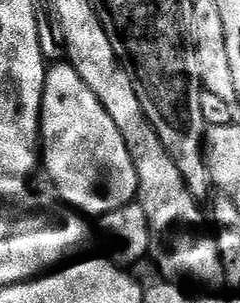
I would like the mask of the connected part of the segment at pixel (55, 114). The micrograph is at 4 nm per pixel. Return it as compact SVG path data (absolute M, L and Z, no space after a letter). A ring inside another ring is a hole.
M65 60L52 63L45 71L41 105L41 158L43 170L45 166L54 188L65 201L62 203L82 216L115 212L115 208L123 208L137 197L137 173L131 152L127 152L127 144L123 144L123 132L115 128L115 120L107 116L107 108L103 108L99 96L83 84L83 76L79 76L79 72L75 72L75 68Z

